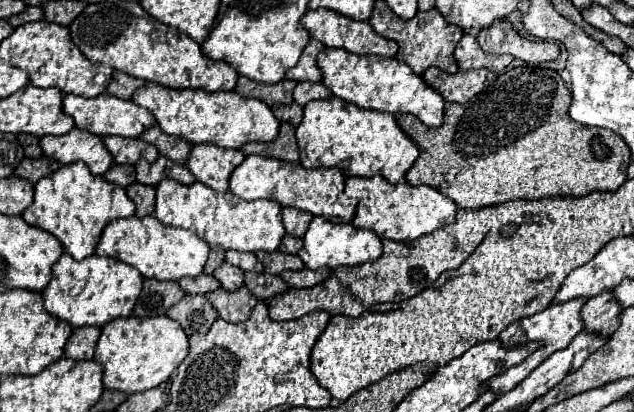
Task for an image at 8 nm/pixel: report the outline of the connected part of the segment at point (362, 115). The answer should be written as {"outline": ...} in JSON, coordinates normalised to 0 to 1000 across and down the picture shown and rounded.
{"outline":[[[533,235],[489,245],[479,260],[479,289],[467,308],[473,357],[473,400],[483,410],[530,405],[546,430],[603,425],[615,444],[637,434],[659,381],[656,347],[628,308],[625,284],[590,265],[568,265]]]}

